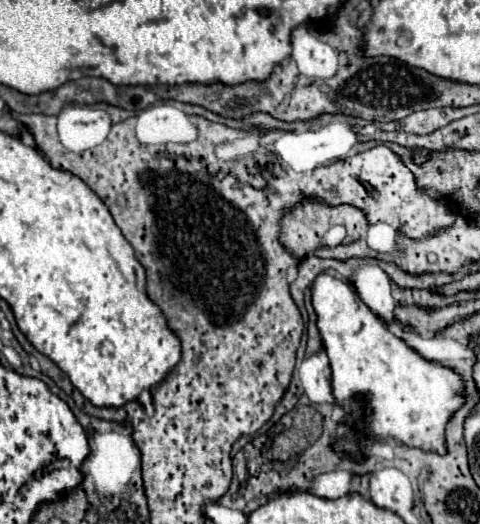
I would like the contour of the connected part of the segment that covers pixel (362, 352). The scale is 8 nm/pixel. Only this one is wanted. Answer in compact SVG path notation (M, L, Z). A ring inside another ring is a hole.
M320 273L314 283L312 283L312 305L316 311L316 325L322 335L322 343L326 345L326 353L330 357L332 365L332 387L334 387L334 397L338 407L346 417L342 421L348 423L348 433L346 427L342 427L338 433L342 435L340 441L336 443L336 449L346 451L354 455L356 459L362 459L360 449L356 447L356 437L364 435L378 435L378 437L392 437L396 441L402 441L404 445L410 447L420 447L424 451L436 451L436 453L446 453L446 441L442 441L442 433L446 429L446 421L450 413L462 407L464 397L462 397L462 377L456 375L452 369L440 367L434 361L426 361L420 357L412 347L408 347L402 339L392 335L388 327L364 305L364 301L354 293L354 287L342 279L336 279L332 275ZM360 415L364 419L364 431L354 431L352 429L352 419L360 421Z

